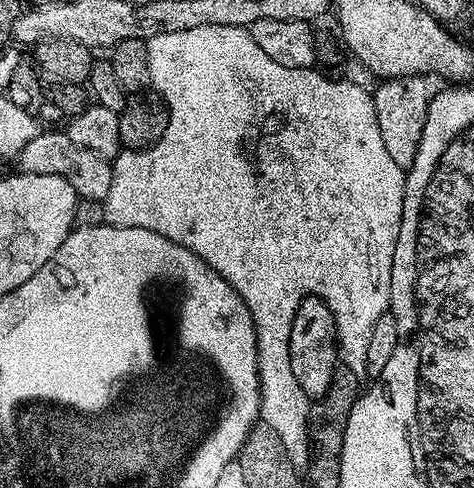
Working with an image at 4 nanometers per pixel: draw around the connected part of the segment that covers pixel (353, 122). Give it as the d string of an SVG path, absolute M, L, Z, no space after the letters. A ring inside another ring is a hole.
M192 27L189 31L168 31L164 35L156 35L146 41L146 50L148 51L148 63L150 64L150 85L153 92L157 93L162 98L162 102L166 104L166 112L168 120L164 135L156 144L150 148L141 151L122 151L118 156L113 158L114 174L112 175L112 191L108 191L105 199L106 220L111 225L119 225L120 227L144 227L148 231L156 231L156 235L164 235L168 239L172 239L172 243L180 243L184 247L188 247L188 251L192 251L200 259L204 259L204 263L212 266L220 276L230 284L240 295L240 299L244 299L244 303L248 307L248 311L254 320L256 327L256 335L258 336L258 378L260 379L260 387L262 388L262 411L260 414L261 420L266 422L268 427L272 427L276 431L276 435L280 437L280 443L287 446L289 456L292 458L292 463L295 464L299 471L305 470L310 464L310 410L311 402L306 396L306 392L298 386L298 380L293 373L292 363L290 362L290 350L292 342L290 336L294 333L294 320L298 317L298 308L302 305L302 300L305 297L319 297L324 304L327 305L329 316L334 318L334 328L338 338L338 352L340 361L345 368L350 369L359 375L365 374L365 363L368 362L369 340L372 339L372 331L376 325L376 321L380 316L388 312L390 307L390 288L392 287L392 259L396 251L396 239L400 235L400 223L402 222L402 208L404 207L404 191L406 190L406 173L392 159L392 155L388 155L388 151L384 147L384 139L380 136L380 123L376 121L376 107L374 99L369 88L365 89L362 85L357 85L354 81L333 81L330 77L325 77L325 72L319 71L317 68L297 69L296 67L284 67L284 63L276 63L276 59L271 59L269 55L264 55L260 43L256 43L256 39L252 39L249 28L246 27Z

